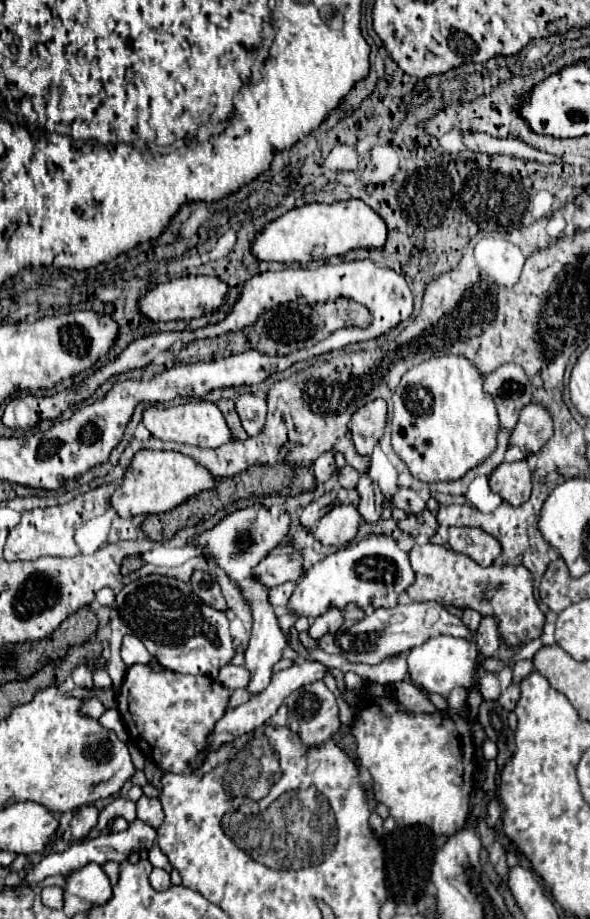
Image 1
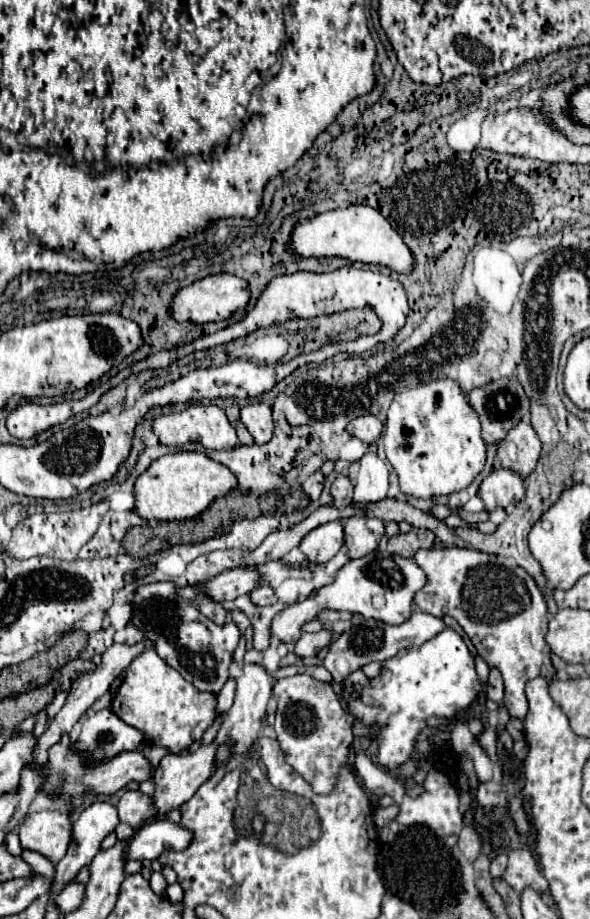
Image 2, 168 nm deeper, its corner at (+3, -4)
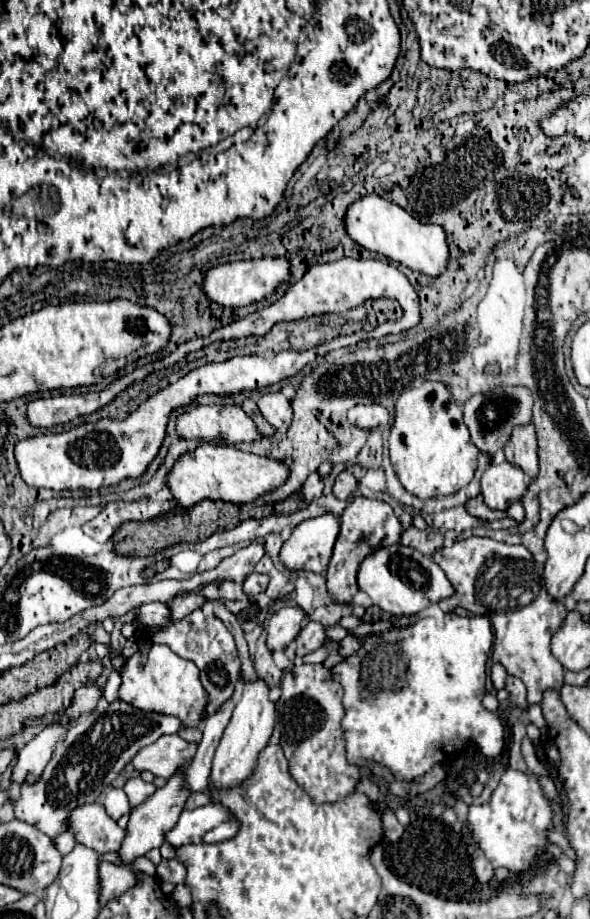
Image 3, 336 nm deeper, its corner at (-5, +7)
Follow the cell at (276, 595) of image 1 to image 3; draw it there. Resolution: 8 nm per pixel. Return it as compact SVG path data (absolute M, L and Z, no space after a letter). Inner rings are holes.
M252 573L246 581L244 581L244 593L246 595L260 595L266 591L270 583L270 577L268 575L262 575L262 573Z

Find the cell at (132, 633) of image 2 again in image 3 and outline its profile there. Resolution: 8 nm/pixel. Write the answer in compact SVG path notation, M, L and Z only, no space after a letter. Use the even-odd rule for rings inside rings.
M148 603L140 605L136 621L140 621L144 627L156 627L156 625L166 625L170 619L170 611L164 603Z

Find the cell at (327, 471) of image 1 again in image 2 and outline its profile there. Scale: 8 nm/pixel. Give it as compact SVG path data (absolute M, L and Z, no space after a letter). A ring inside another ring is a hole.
M322 472L312 474L312 476L302 484L302 490L304 490L304 494L306 494L310 500L318 500L320 494L322 494L322 488L324 488L324 476L322 476Z

